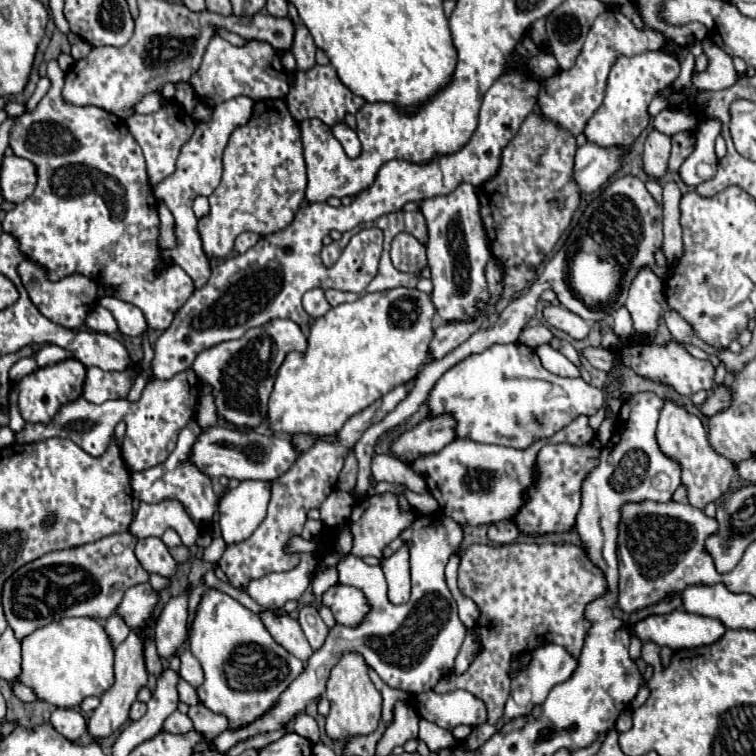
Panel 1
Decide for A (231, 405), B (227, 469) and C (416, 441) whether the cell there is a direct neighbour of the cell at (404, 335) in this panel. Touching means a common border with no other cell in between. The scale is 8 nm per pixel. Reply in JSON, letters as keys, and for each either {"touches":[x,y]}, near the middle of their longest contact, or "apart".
{"A":{"touches":[278,371]},"B":{"touches":[283,433]},"C":"apart"}

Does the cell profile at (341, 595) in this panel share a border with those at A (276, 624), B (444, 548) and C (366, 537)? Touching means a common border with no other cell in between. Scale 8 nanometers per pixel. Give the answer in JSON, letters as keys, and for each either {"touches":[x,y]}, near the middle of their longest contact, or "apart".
{"A":"apart","B":{"touches":[365,601]},"C":"apart"}

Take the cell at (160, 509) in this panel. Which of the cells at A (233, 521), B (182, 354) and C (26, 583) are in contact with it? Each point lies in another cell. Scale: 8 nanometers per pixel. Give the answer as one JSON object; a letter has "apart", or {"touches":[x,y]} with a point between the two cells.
{"A":"apart","B":"apart","C":{"touches":[133,534]}}

